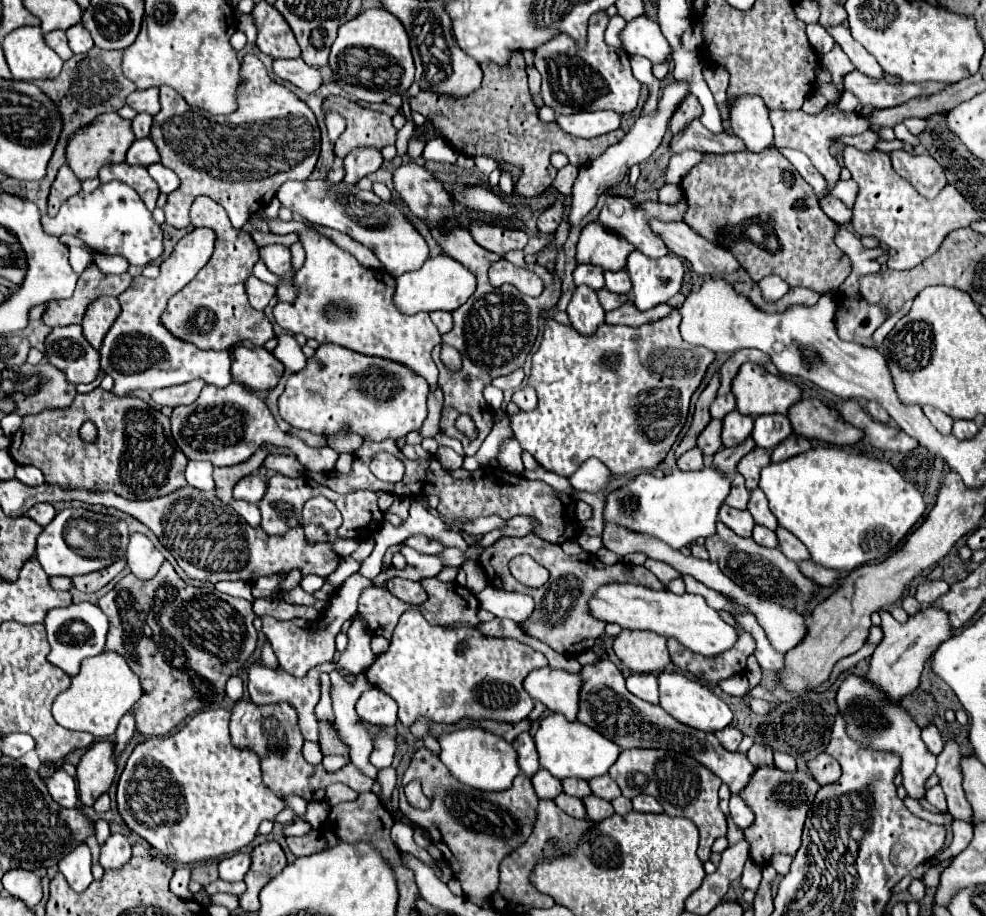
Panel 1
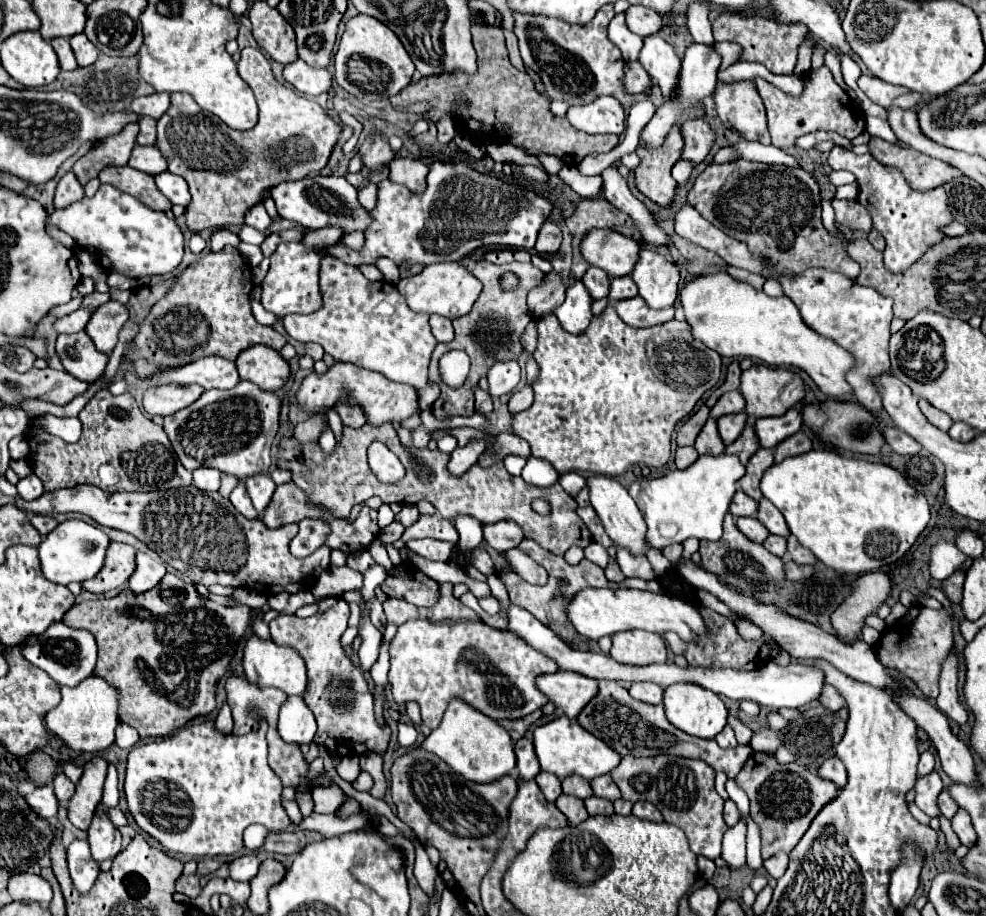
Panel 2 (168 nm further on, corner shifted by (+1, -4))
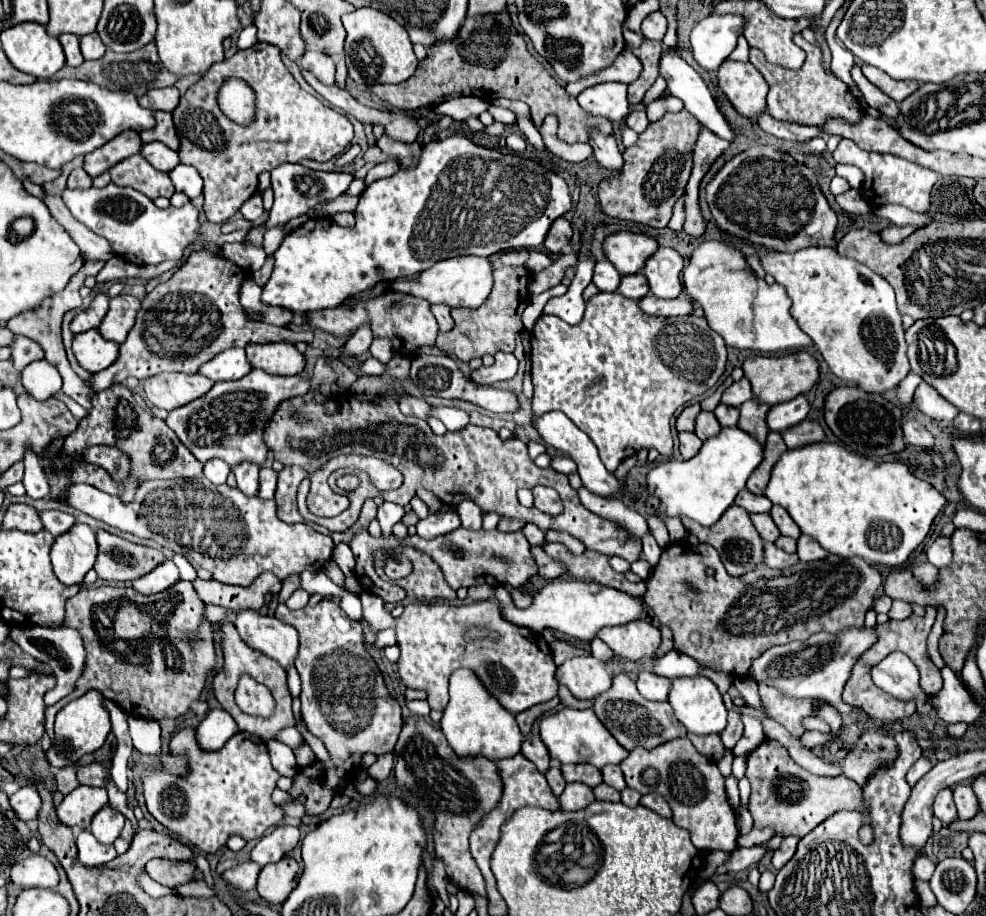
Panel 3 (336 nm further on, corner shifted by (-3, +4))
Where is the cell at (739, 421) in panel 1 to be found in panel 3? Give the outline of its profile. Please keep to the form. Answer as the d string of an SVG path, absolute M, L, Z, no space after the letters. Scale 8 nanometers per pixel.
M718 405L716 409L714 409L714 415L716 415L716 419L718 419L718 423L722 425L722 427L736 427L736 423L738 423L738 417L740 417L740 411L736 409L736 407L728 407L728 405Z

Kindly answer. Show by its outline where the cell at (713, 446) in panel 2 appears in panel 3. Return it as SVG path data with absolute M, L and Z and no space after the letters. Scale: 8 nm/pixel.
M702 411L698 415L698 419L696 419L696 431L694 431L698 435L698 439L706 441L710 437L716 437L720 431L722 431L722 427L720 427L718 419L710 411Z

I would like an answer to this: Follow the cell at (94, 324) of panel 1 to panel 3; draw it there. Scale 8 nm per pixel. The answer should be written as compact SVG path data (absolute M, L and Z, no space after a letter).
M118 295L110 299L110 309L106 317L102 319L98 333L114 343L122 343L128 335L128 331L134 325L136 313L140 309L140 301L132 295Z

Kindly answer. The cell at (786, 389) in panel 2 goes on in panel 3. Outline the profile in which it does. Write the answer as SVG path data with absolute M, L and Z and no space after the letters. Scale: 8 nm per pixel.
M798 351L798 353L790 353L784 357L764 357L764 355L750 355L744 365L744 377L750 379L752 383L752 393L758 401L766 403L766 405L778 405L784 401L790 401L806 391L812 389L812 385L818 379L818 363L812 355L808 355L806 351Z

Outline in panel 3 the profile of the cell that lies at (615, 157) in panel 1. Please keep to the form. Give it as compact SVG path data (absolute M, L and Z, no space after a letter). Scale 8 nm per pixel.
M708 15L690 33L690 45L694 59L700 59L700 67L706 71L718 71L718 67L728 59L736 47L736 37L742 33L744 19L738 15Z

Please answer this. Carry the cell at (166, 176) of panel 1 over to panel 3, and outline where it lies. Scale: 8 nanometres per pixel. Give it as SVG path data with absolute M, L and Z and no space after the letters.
M180 163L168 175L170 175L176 191L188 195L190 199L196 199L202 193L202 177L198 175L198 171L194 167Z

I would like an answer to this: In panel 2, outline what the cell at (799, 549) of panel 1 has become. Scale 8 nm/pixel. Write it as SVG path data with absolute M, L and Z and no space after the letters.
M794 535L788 537L788 557L798 565L816 565L816 561L818 561L810 549L802 547L798 543L798 539L794 539Z

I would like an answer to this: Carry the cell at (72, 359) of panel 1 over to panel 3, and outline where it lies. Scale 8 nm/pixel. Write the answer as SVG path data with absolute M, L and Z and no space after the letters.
M94 329L94 331L74 335L72 351L80 367L84 367L88 373L98 373L116 361L118 343L102 339L102 335Z

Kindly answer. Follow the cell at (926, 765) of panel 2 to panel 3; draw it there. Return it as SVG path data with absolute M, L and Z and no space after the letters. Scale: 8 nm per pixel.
M922 755L922 757L914 763L914 767L910 769L910 773L906 775L906 781L908 781L910 785L914 785L914 783L916 783L922 775L926 775L930 769L932 769L932 761L930 761L930 757Z

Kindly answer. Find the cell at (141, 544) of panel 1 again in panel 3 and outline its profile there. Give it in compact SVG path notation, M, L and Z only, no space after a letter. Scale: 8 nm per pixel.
M164 559L162 563L158 563L158 567L154 571L150 571L150 575L142 575L142 579L132 581L132 587L142 595L152 595L152 593L172 587L178 579L180 579L180 575L178 575L178 569L172 563L172 559Z

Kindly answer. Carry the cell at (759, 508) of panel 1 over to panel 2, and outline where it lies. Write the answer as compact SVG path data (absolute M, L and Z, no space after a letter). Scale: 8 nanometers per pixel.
M768 499L760 501L756 517L766 525L766 529L772 535L780 535L780 537L788 537L790 535L790 529L786 527L786 521L782 519L782 513Z

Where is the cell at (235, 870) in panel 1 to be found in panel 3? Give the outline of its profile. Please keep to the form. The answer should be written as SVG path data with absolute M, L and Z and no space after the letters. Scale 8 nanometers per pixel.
M280 825L276 827L272 833L264 835L252 849L250 853L250 861L258 863L260 867L268 865L268 863L276 863L280 861L288 851L292 851L300 841L300 831L298 827L290 827L290 825Z

